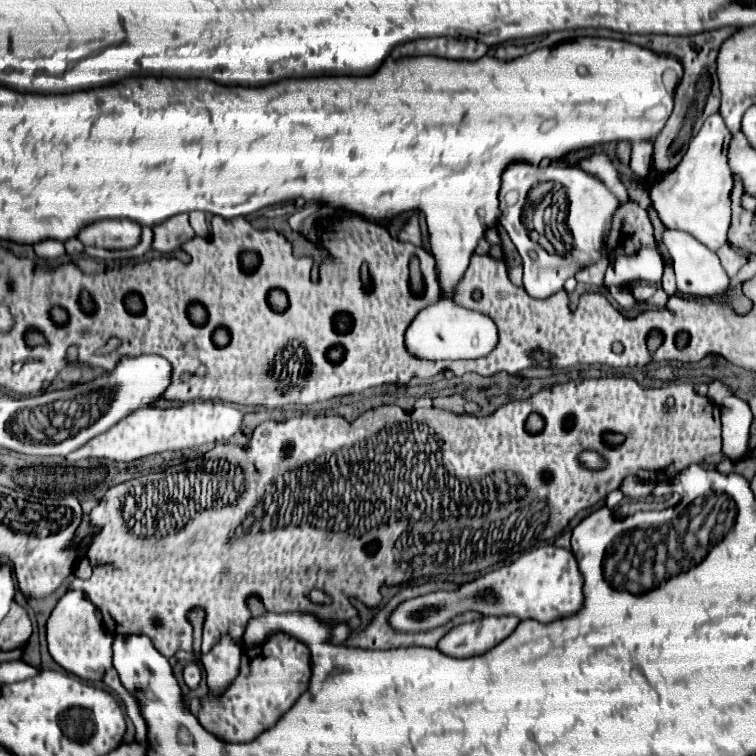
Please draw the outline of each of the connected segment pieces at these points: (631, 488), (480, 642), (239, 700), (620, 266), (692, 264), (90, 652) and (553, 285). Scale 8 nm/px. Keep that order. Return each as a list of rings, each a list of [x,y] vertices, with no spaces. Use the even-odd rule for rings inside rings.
[[[628,477],[628,479],[624,479],[624,483],[622,483],[622,493],[626,495],[626,497],[632,497],[632,499],[640,499],[640,497],[648,497],[650,493],[652,493],[652,483],[648,483],[648,481],[640,481],[640,479],[636,479],[636,477]]]
[[[482,617],[480,621],[472,621],[472,623],[464,623],[454,627],[452,631],[448,631],[440,643],[438,649],[450,657],[474,657],[474,655],[482,655],[486,651],[490,651],[492,647],[496,647],[502,639],[506,639],[516,625],[520,623],[520,619],[514,617]]]
[[[274,633],[262,645],[244,647],[238,677],[222,695],[206,693],[198,711],[200,725],[222,741],[248,743],[272,727],[308,689],[312,675],[310,649],[288,633]]]
[[[642,249],[630,257],[618,257],[610,263],[606,271],[604,285],[632,285],[636,281],[658,283],[662,279],[664,265],[658,261],[658,253],[654,249]]]
[[[665,228],[662,235],[663,243],[666,243],[672,259],[674,259],[674,273],[678,281],[678,293],[694,295],[694,297],[714,297],[722,295],[730,287],[730,277],[726,275],[724,267],[720,265],[720,259],[716,253],[708,251],[700,241],[696,241],[688,233]]]
[[[68,591],[54,607],[46,623],[48,651],[52,659],[68,673],[78,675],[86,681],[100,681],[112,667],[112,641],[114,637],[104,629],[102,613],[88,599],[84,591]]]
[[[514,161],[502,173],[500,187],[500,225],[508,231],[512,243],[516,245],[522,261],[524,261],[524,289],[534,299],[548,299],[558,293],[564,285],[564,279],[572,275],[578,267],[594,263],[602,257],[604,251],[604,235],[612,223],[612,213],[620,205],[620,201],[608,191],[608,187],[596,177],[584,173],[574,167],[540,167],[526,161]],[[540,181],[558,181],[566,191],[566,203],[562,203],[562,227],[550,227],[542,233],[530,231],[522,225],[522,209],[530,189]],[[516,193],[514,197],[508,197]],[[508,197],[508,199],[506,199]]]

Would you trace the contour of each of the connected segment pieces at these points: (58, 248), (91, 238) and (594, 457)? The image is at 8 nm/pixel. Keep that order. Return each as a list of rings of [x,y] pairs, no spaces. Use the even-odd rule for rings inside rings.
[[[48,239],[44,241],[44,243],[38,243],[38,245],[34,247],[34,253],[46,261],[55,259],[65,254],[64,243]]]
[[[106,219],[84,227],[78,239],[84,245],[104,247],[104,249],[130,249],[140,243],[142,225],[130,219]]]
[[[584,451],[584,455],[580,455],[580,461],[582,461],[582,465],[588,467],[588,469],[604,467],[604,459],[602,459],[596,451]]]

